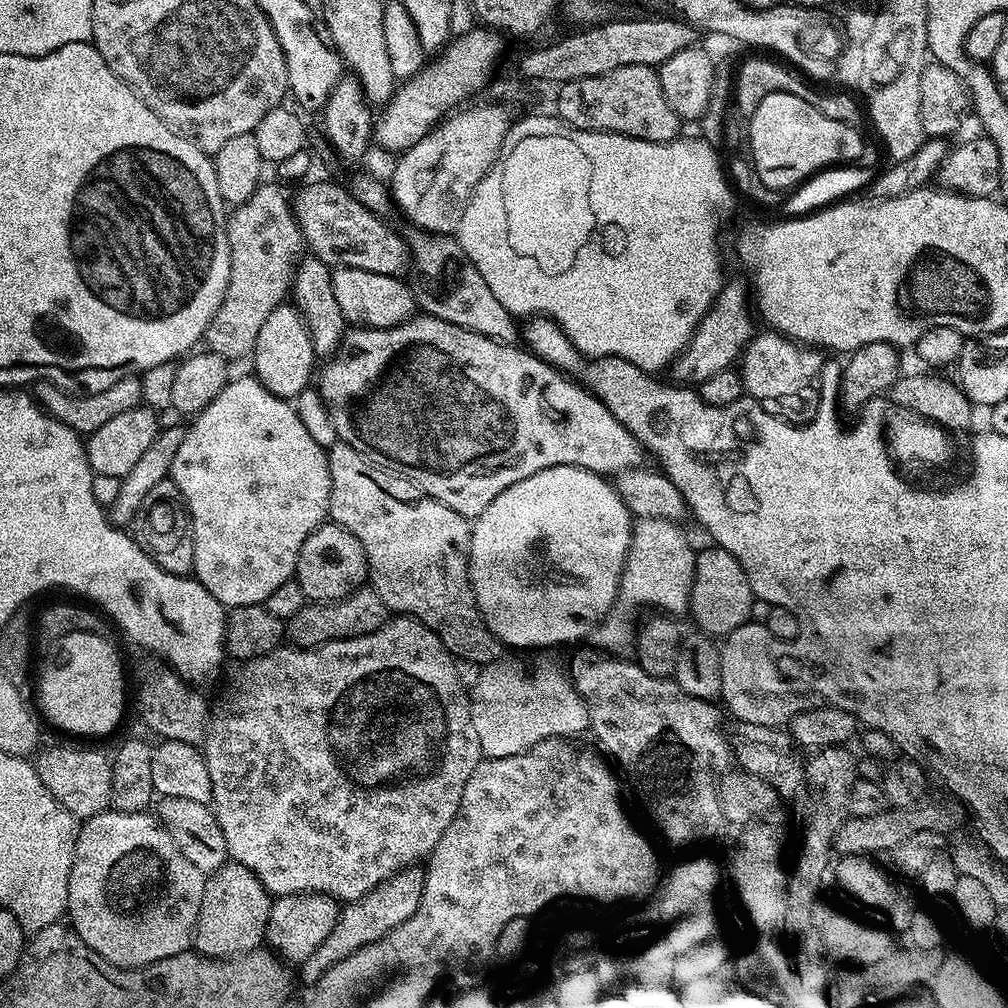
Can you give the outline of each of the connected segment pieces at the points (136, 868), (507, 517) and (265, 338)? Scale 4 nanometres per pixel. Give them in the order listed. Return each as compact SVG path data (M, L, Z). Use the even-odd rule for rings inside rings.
M109 810L100 812L98 815L83 821L76 837L76 849L74 850L72 869L70 870L68 911L66 916L69 921L72 919L72 924L70 924L71 931L80 936L82 942L86 942L86 946L90 946L90 950L94 950L109 966L117 970L129 968L132 972L140 972L143 968L152 968L155 964L166 963L167 960L176 960L176 965L174 966L176 972L199 968L205 963L208 950L212 889L209 881L203 880L198 874L194 874L194 870L190 870L190 866L186 866L186 862L182 862L182 853L178 851L174 838L170 838L170 834L165 830L163 824L157 822L153 817L152 821L150 817L151 815L145 812L122 813Z
M578 460L542 462L530 470L522 470L522 474L515 475L510 478L510 482L498 486L498 490L494 490L494 494L490 494L490 498L486 498L486 502L482 502L479 508L475 509L468 543L468 581L472 587L472 596L476 600L476 609L480 611L482 622L497 645L509 644L509 649L519 650L557 640L560 636L568 636L580 628L588 627L604 609L612 585L616 581L618 561L625 550L626 501L601 473L599 476L592 468L595 467Z
M277 306L270 309L266 318L258 322L258 330L254 330L254 338L250 338L248 343L248 374L271 399L277 402L295 400L296 395L305 391L310 384L314 348L308 343L310 337L291 307Z

